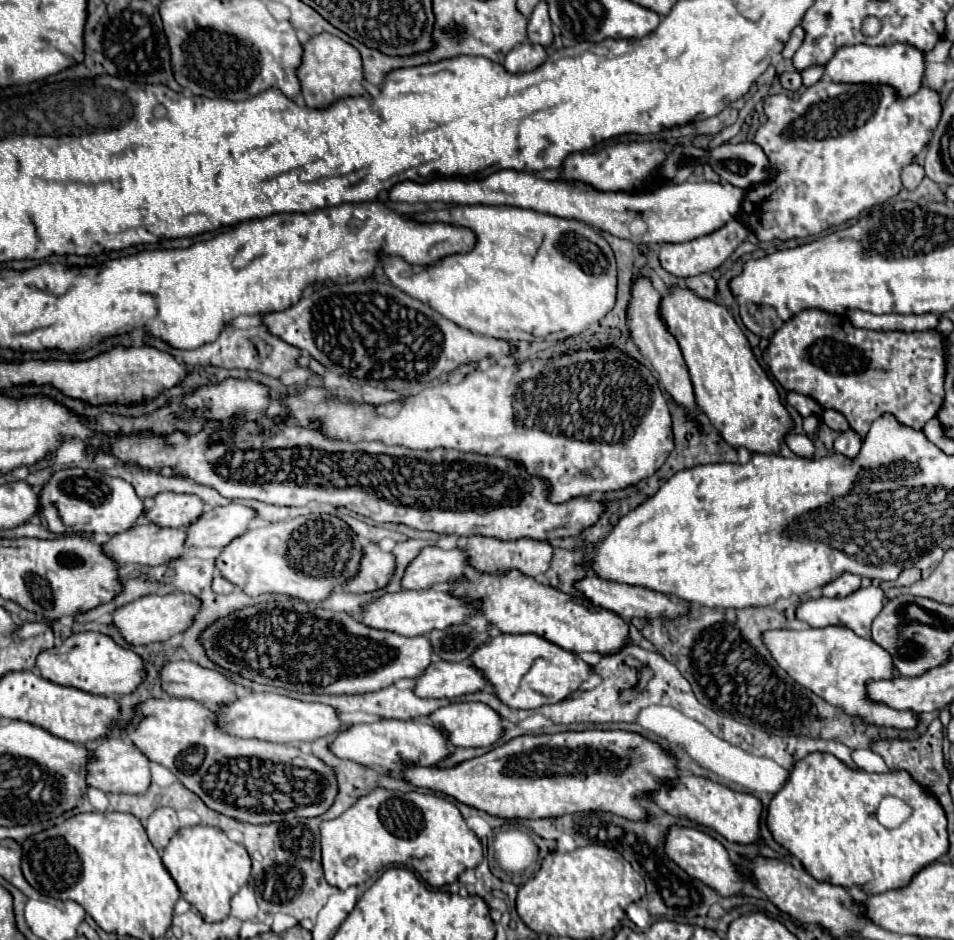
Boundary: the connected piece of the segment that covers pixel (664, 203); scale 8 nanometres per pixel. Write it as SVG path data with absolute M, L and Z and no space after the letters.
M497 171L485 179L435 179L431 183L413 183L403 181L389 191L391 201L405 203L459 203L459 205L513 205L527 207L533 211L577 219L595 229L607 231L611 235L631 239L637 243L637 237L629 233L629 225L635 219L647 223L647 231L639 237L639 243L683 243L703 235L713 233L723 227L727 221L735 219L739 213L745 191L729 183L711 183L711 181L693 181L681 185L663 185L647 193L629 193L629 191L599 191L587 183L579 181L545 181L533 173L519 171Z

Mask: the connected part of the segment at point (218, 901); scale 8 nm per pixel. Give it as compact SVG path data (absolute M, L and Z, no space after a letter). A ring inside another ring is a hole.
M187 807L175 811L183 824L163 849L161 861L177 883L181 897L201 913L205 923L217 923L229 915L229 899L247 883L251 859L243 845L231 841L223 831L206 825L197 811Z

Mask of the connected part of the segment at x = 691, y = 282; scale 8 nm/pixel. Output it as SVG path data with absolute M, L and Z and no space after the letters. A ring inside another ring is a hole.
M709 273L687 277L685 279L685 287L695 291L699 297L705 297L705 299L713 299L715 297L715 279Z

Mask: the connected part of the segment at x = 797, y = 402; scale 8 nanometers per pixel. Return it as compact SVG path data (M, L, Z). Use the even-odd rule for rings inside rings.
M787 393L787 401L791 407L795 407L803 417L809 417L809 415L817 415L821 417L823 409L819 403L815 403L811 397L805 397L805 395L799 395L799 393Z

